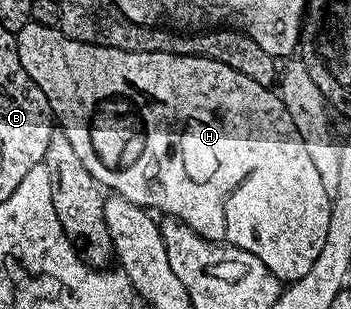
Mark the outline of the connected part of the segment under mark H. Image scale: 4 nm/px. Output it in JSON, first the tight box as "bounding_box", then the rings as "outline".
{"bounding_box":[16,21,331,281],"outline":[[[30,21],[23,30],[16,32],[17,52],[23,69],[27,69],[27,77],[43,89],[47,101],[51,105],[60,130],[67,133],[71,146],[79,156],[79,161],[95,177],[102,188],[112,194],[123,197],[135,205],[158,213],[165,217],[178,219],[186,223],[195,233],[213,243],[228,243],[230,247],[238,247],[247,253],[255,253],[271,273],[282,281],[301,279],[311,265],[315,265],[315,257],[323,249],[323,241],[327,241],[327,225],[329,224],[329,208],[331,201],[323,189],[323,181],[311,162],[307,153],[307,145],[303,145],[303,137],[299,137],[299,129],[295,129],[295,121],[291,121],[291,113],[283,105],[280,94],[276,90],[251,81],[251,77],[243,77],[243,73],[235,73],[227,65],[210,59],[200,59],[194,55],[172,55],[171,53],[127,53],[119,49],[107,49],[80,43],[68,39],[55,27],[44,27]]]}

